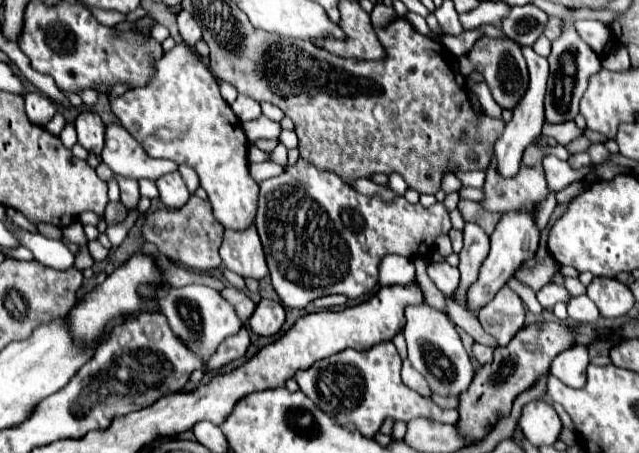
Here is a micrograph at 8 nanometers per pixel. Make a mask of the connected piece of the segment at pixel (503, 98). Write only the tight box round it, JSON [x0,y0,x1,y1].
[461,37,529,109]

